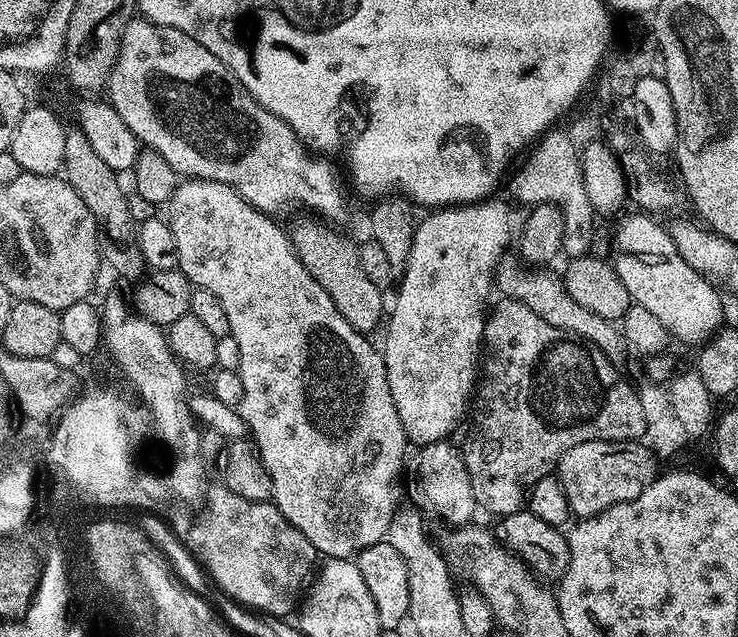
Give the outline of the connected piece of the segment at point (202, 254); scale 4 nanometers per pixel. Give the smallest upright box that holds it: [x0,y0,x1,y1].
[166,179,406,560]

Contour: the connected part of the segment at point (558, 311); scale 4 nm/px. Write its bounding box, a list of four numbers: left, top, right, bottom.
[498,267,627,361]

